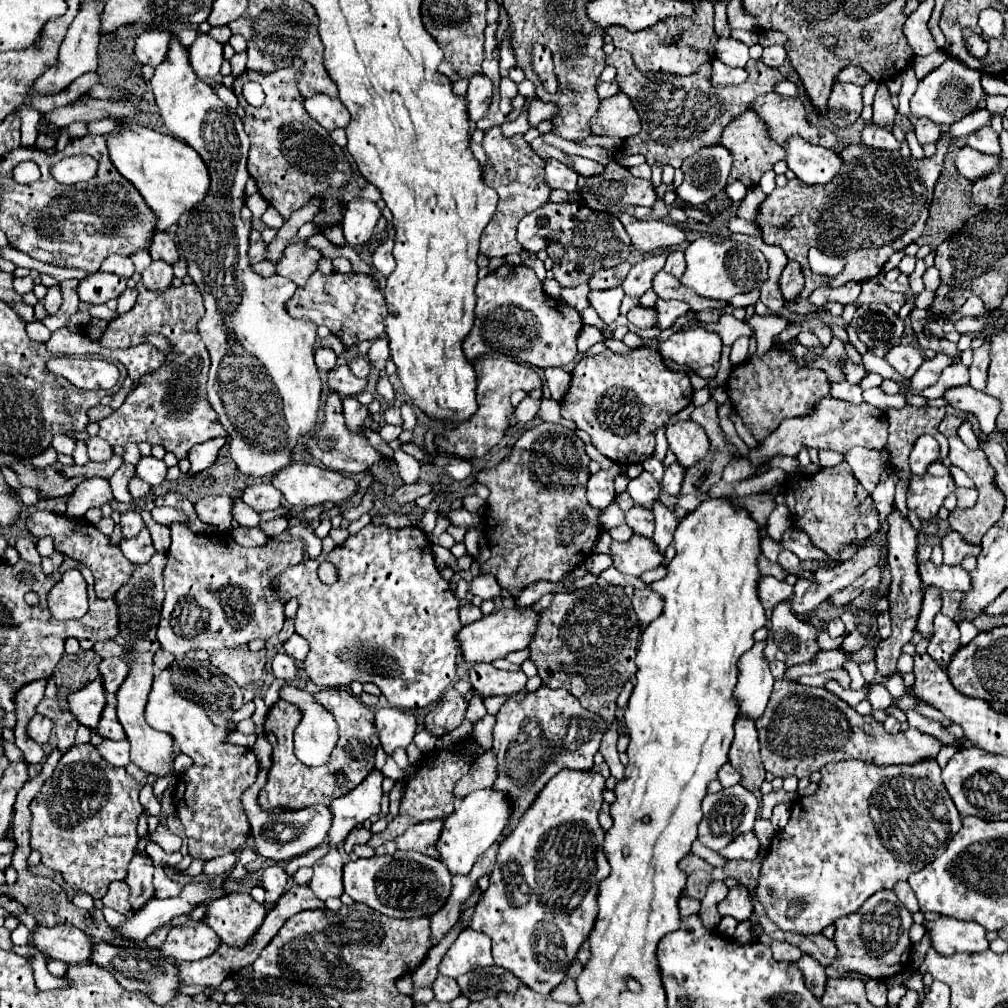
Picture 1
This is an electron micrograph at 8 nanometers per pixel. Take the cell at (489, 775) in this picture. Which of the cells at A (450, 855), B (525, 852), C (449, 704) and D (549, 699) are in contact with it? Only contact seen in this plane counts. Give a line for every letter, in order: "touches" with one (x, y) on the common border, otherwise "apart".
A: touches (474, 791)
B: apart
C: apart
D: touches (496, 766)

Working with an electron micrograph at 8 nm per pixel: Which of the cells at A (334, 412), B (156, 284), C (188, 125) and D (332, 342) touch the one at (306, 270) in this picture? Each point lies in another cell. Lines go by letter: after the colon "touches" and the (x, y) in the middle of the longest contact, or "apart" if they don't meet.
A: apart
B: apart
C: touches (288, 279)
D: apart

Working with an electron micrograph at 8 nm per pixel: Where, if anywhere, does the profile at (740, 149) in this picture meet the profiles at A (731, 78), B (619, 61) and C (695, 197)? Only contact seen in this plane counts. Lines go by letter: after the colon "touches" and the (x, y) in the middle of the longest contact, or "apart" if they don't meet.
A: apart
B: touches (731, 121)
C: touches (732, 162)

